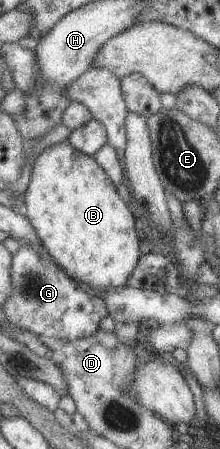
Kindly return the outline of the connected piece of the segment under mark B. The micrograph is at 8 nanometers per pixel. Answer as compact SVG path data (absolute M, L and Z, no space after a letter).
M69 138L52 144L34 159L30 183L24 193L25 215L36 228L53 259L72 279L90 284L94 289L112 290L126 286L143 256L136 217L122 201L115 182L95 156L76 149Z

